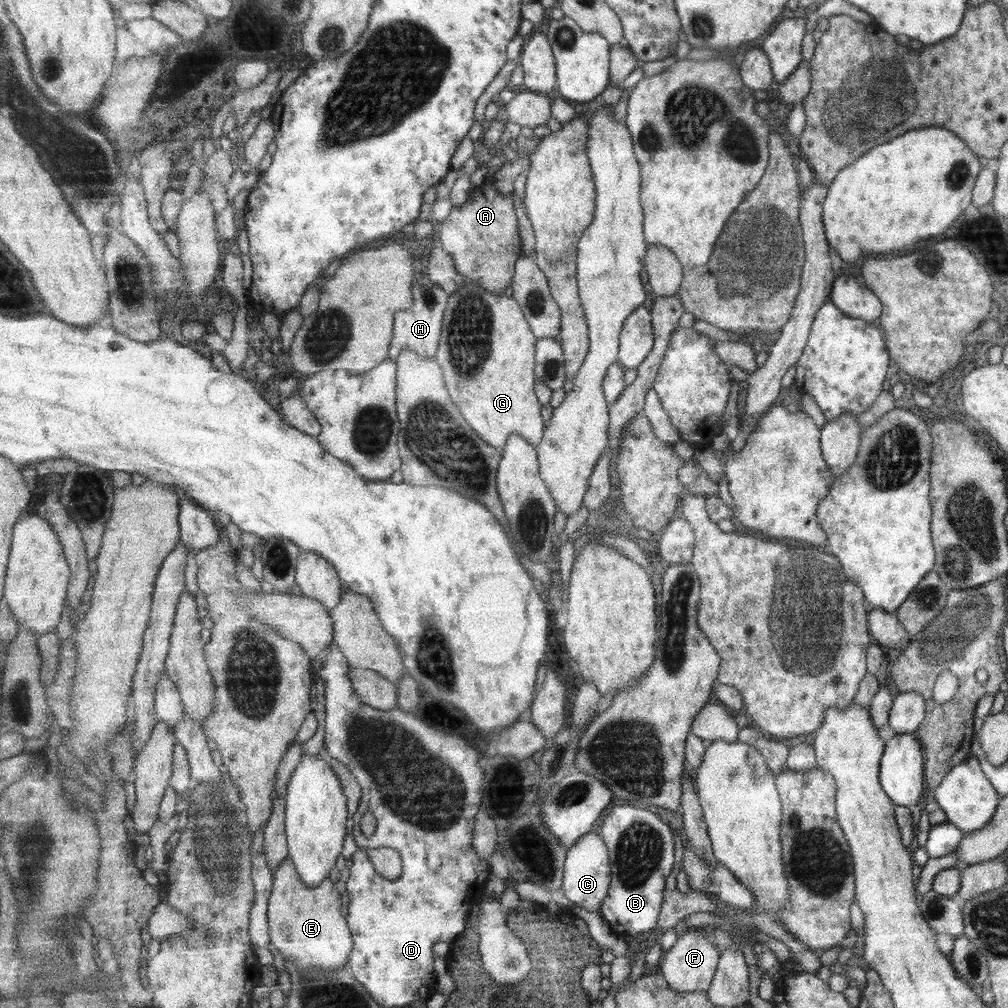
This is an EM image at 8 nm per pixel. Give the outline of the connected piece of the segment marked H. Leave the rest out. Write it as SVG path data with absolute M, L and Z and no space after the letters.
M420 275L415 282L416 305L412 309L400 311L396 315L395 337L392 341L390 358L397 362L404 350L414 350L423 358L434 358L439 354L443 340L444 315L450 302L450 293L442 285L430 278Z

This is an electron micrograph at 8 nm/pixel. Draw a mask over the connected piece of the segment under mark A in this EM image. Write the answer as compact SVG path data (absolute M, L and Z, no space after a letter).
M490 181L480 186L480 190L482 196L475 187L467 204L454 206L449 217L442 222L439 233L441 246L454 257L458 271L468 280L476 281L496 294L505 293L515 280L517 262L522 256L516 200L513 194L500 191Z

